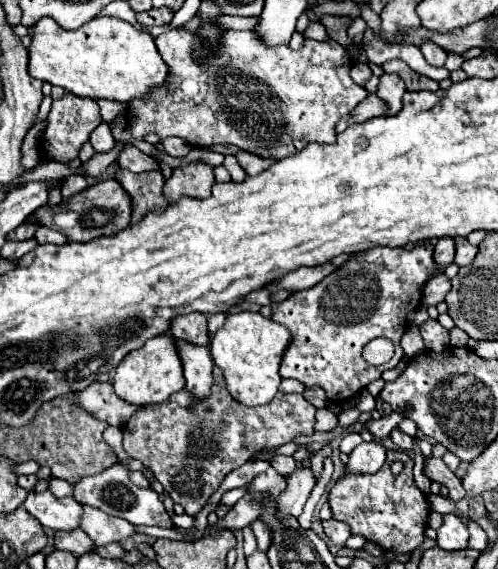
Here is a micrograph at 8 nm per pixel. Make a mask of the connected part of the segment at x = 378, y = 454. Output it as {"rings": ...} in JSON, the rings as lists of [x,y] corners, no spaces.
{"rings":[[[363,441],[357,449],[351,451],[349,463],[345,465],[347,473],[375,473],[385,463],[385,445],[383,441]]]}

